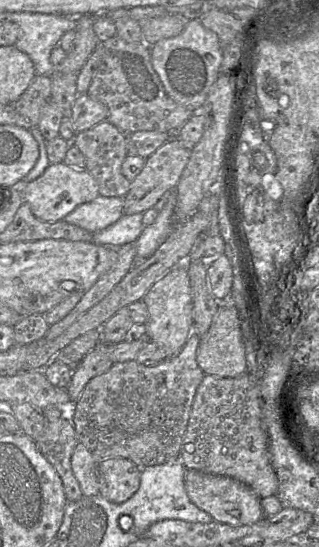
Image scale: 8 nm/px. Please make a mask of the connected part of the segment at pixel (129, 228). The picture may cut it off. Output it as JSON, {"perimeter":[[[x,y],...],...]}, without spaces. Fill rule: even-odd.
{"perimeter":[[[143,213],[123,215],[111,226],[93,233],[92,242],[113,247],[136,242],[145,228],[142,219]]]}

